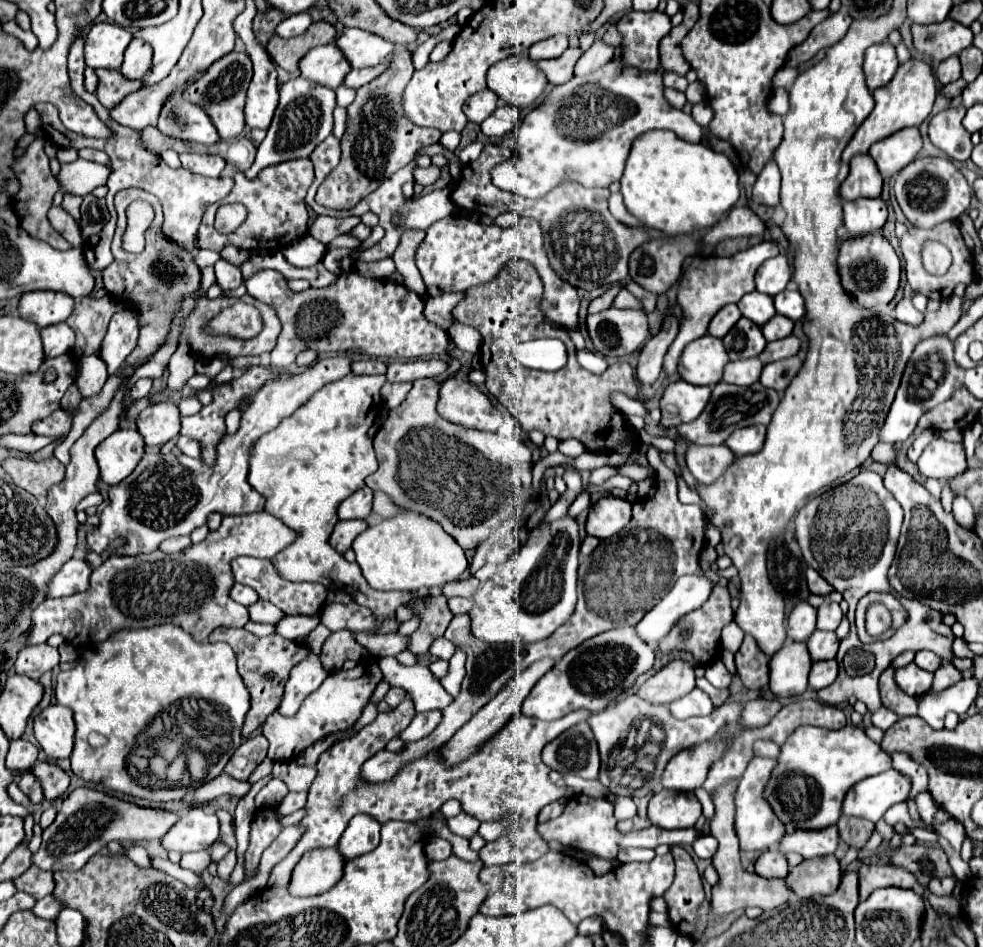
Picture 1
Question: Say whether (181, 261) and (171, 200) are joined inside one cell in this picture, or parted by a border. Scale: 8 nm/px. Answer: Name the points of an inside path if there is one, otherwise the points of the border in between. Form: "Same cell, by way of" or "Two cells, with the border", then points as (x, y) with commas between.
Two cells, with the border (134, 188), (147, 191), (160, 200), (163, 209), (164, 235), (173, 239), (173, 242), (179, 248), (184, 248), (194, 255)

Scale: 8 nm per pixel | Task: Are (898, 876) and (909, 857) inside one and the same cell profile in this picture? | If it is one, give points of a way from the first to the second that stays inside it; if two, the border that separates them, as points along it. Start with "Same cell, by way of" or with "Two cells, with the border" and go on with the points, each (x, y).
Two cells, with the border (891, 863), (911, 871), (916, 876), (923, 890)

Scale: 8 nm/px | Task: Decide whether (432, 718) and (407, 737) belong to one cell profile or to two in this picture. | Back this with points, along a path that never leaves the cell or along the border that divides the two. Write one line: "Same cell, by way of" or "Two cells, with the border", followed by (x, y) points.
Same cell, by way of (424, 731)

